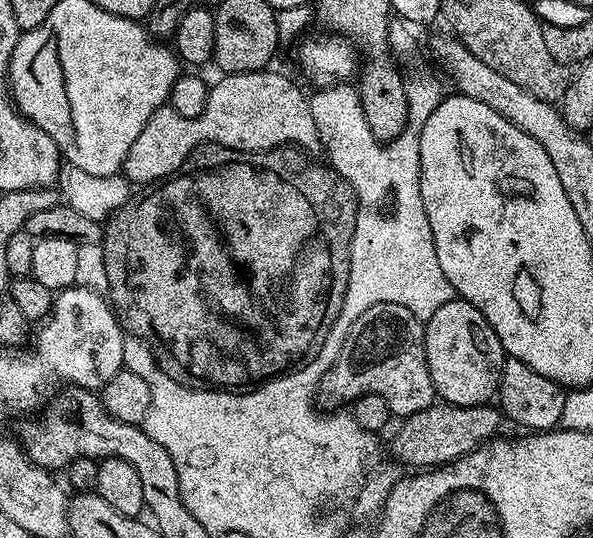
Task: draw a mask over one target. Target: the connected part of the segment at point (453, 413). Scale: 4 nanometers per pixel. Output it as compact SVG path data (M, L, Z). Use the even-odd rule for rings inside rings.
M445 402L429 404L424 410L405 417L394 436L394 456L397 463L411 464L414 470L429 470L459 460L464 454L476 450L499 435L498 427L504 416L490 404L456 406Z

